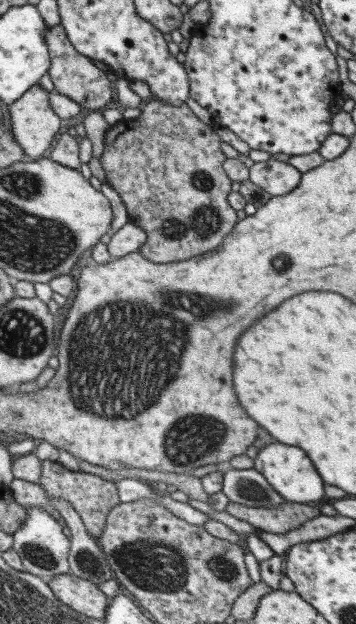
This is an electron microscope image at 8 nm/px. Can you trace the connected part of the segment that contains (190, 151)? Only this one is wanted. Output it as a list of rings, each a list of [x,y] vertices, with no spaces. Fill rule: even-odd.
[[[149,98],[140,106],[138,114],[129,117],[124,116],[113,127],[107,128],[104,135],[104,150],[98,161],[104,171],[105,179],[109,185],[118,193],[121,201],[126,207],[126,215],[129,221],[139,226],[146,233],[145,243],[140,247],[138,253],[153,263],[178,262],[186,260],[191,256],[205,254],[221,245],[221,240],[233,229],[238,221],[235,210],[228,204],[227,196],[231,192],[231,180],[224,174],[221,165],[225,162],[224,153],[221,151],[220,137],[209,126],[201,122],[185,104],[169,105],[165,101]]]

